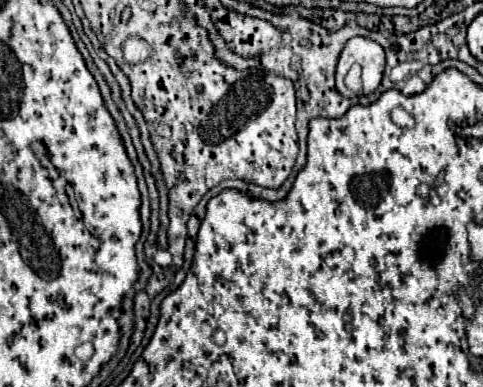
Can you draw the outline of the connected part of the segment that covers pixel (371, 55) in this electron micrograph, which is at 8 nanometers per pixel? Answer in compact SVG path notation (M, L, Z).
M356 36L352 40L346 42L340 60L336 64L336 90L346 96L352 98L354 94L344 86L344 74L350 70L352 64L360 64L362 66L362 86L364 86L364 96L370 96L382 80L382 72L384 72L384 50L380 44L366 40L362 36Z

